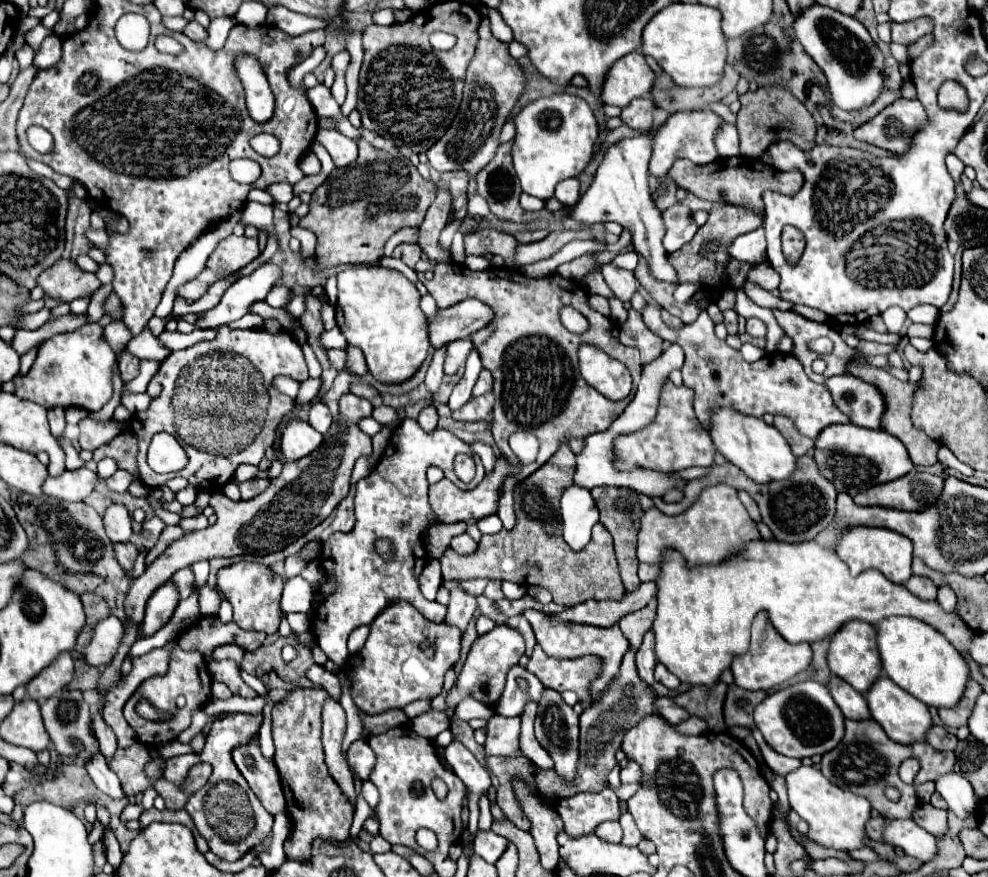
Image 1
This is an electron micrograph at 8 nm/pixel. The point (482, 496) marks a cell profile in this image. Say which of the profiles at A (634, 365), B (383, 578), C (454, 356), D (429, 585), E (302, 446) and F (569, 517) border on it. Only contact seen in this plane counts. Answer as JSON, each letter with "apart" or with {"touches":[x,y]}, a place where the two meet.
{"A":{"touches":[499,491]},"B":{"touches":[463,488]},"C":"apart","D":"apart","E":"apart","F":"apart"}

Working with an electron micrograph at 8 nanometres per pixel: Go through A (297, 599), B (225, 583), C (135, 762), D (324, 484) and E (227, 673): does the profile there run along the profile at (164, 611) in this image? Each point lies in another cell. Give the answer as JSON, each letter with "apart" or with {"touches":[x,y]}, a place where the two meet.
{"A":"apart","B":"apart","C":"apart","D":{"touches":[148,600]},"E":"apart"}

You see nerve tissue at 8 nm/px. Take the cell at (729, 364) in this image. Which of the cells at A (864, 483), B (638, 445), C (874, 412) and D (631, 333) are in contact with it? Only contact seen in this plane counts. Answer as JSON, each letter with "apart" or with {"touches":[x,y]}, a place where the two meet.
{"A":{"touches":[829,425]},"B":{"touches":[694,408]},"C":{"touches":[836,404]},"D":{"touches":[650,328]}}

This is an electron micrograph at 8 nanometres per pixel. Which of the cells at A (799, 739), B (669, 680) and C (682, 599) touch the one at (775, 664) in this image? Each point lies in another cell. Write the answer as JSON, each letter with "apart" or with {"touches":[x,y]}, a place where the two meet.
{"A":{"touches":[784,684]},"B":"apart","C":{"touches":[773,627]}}

